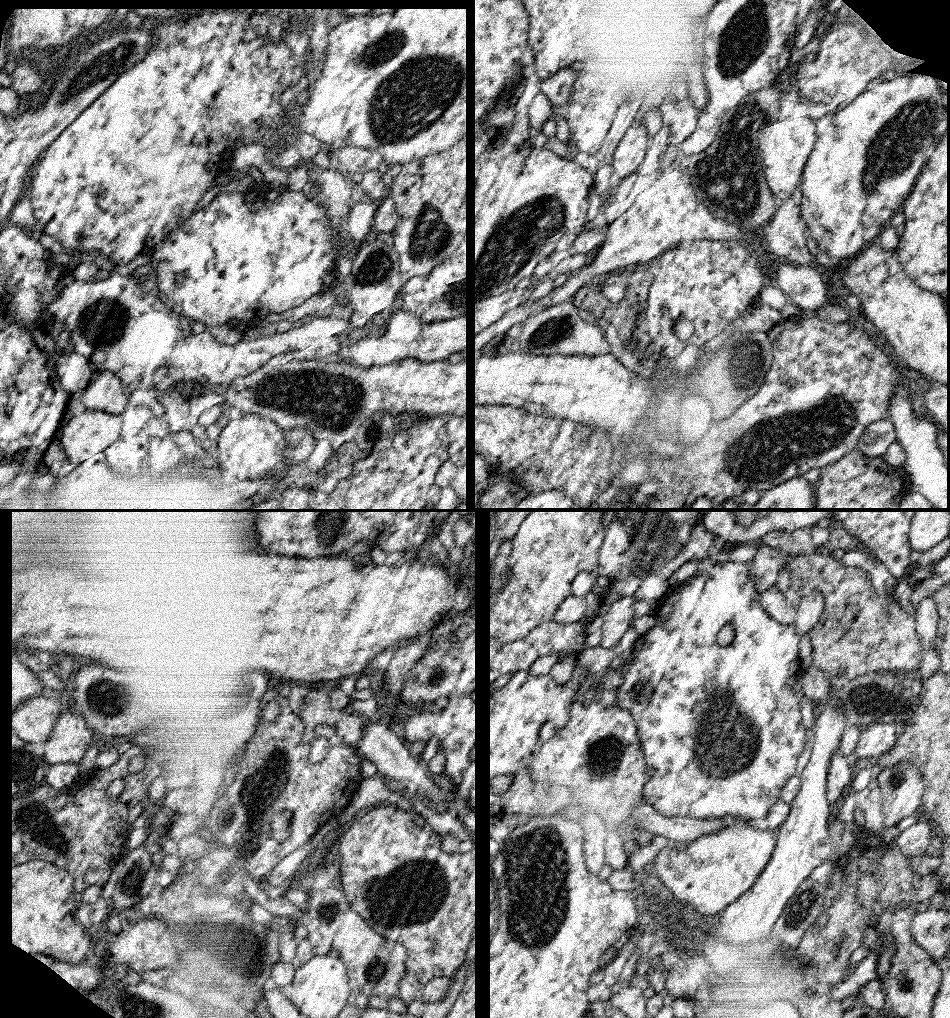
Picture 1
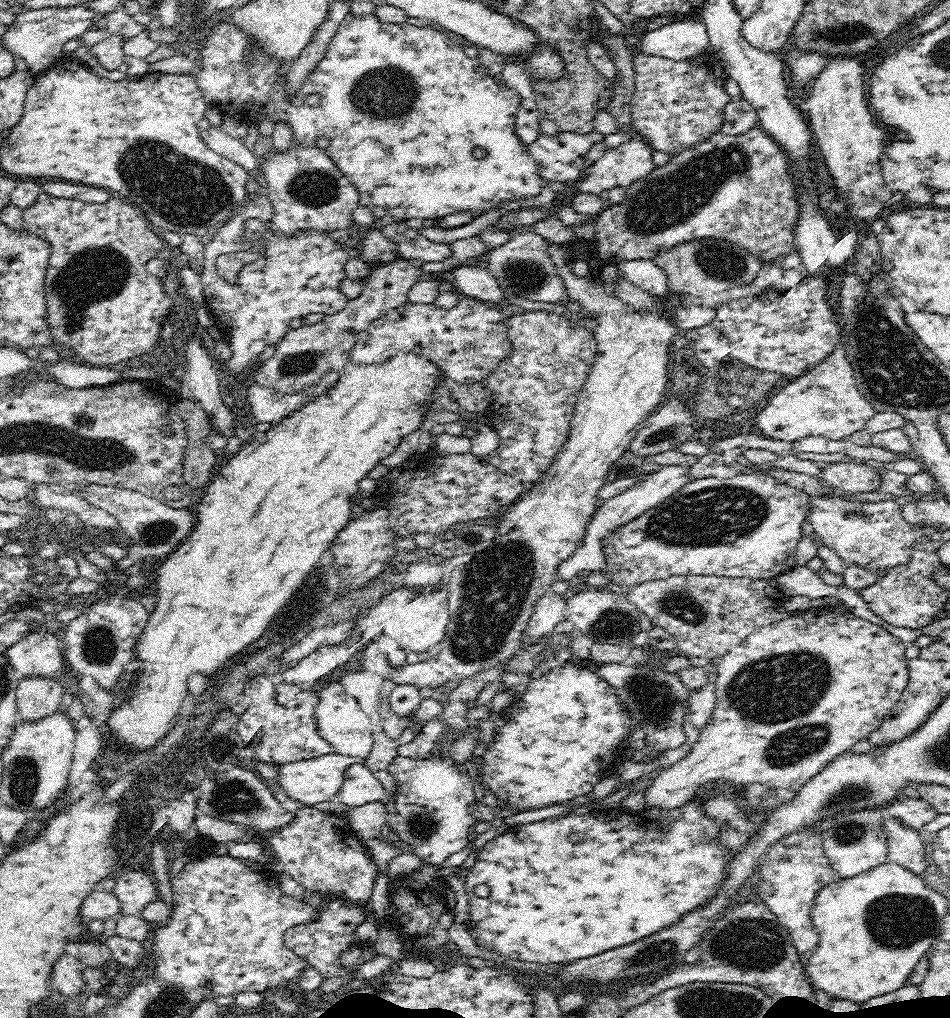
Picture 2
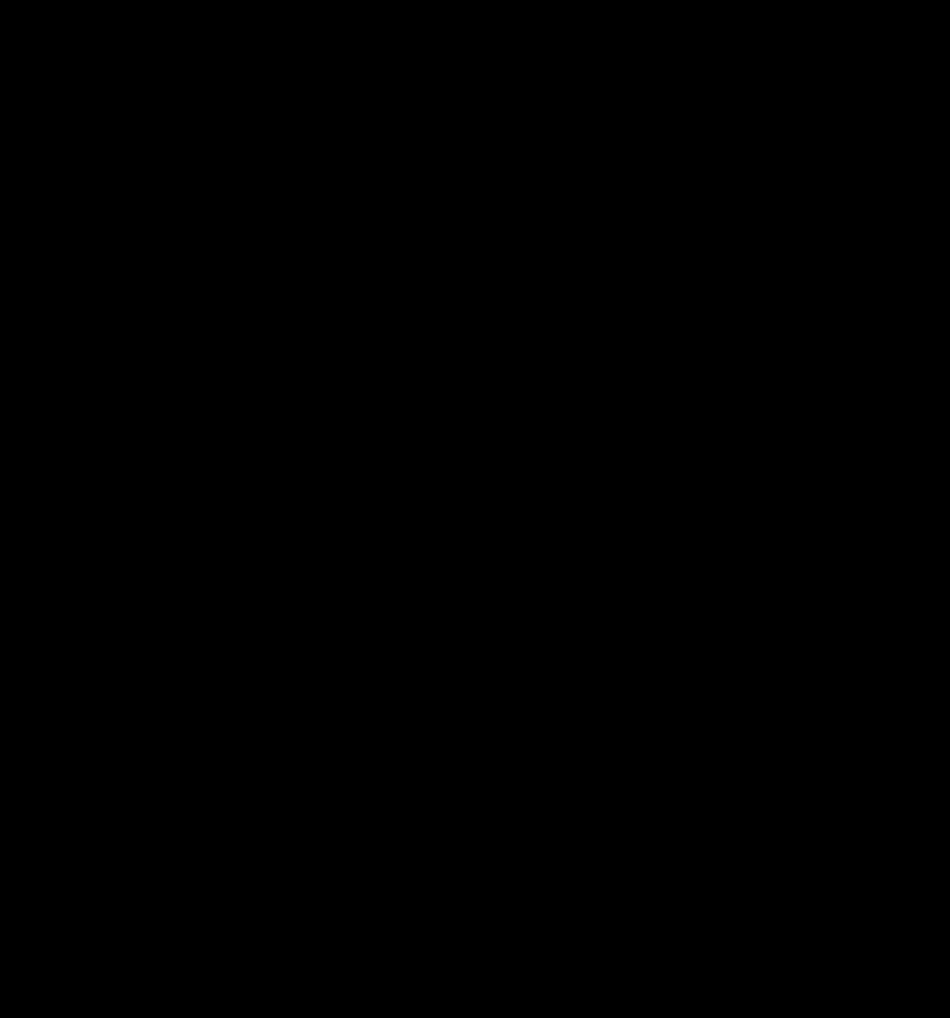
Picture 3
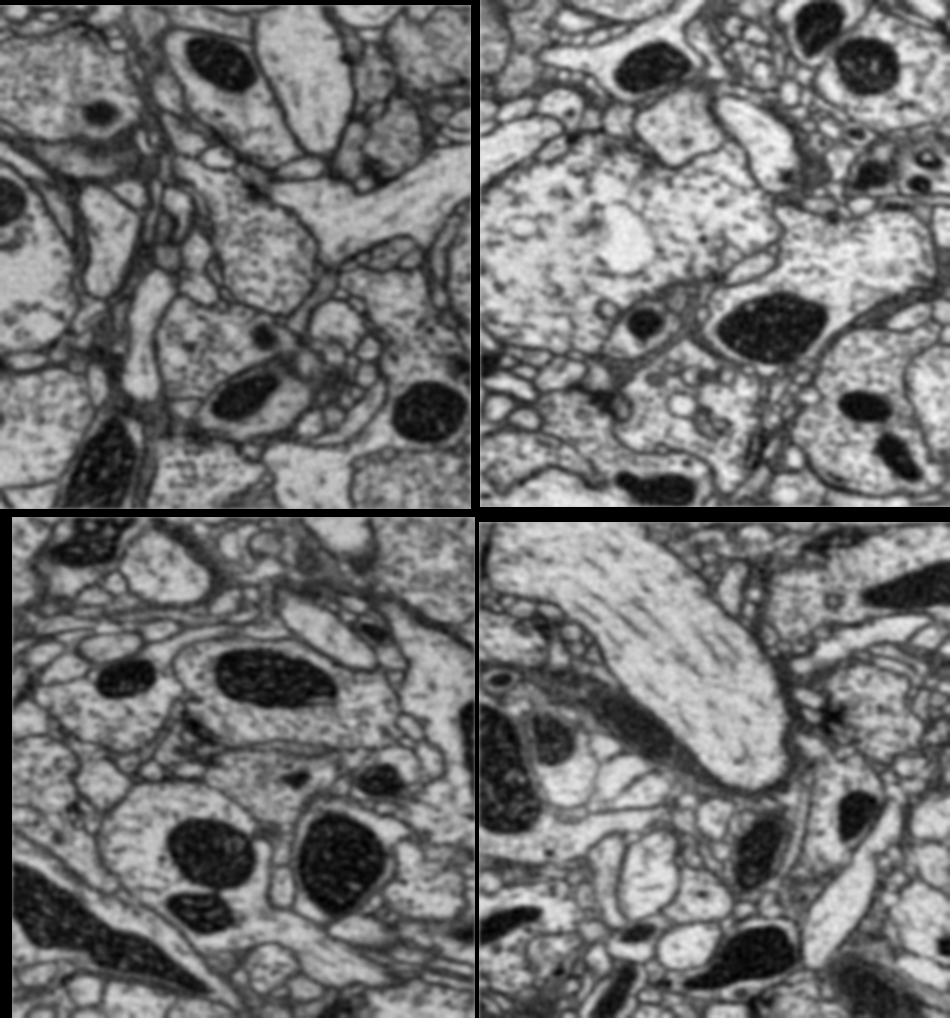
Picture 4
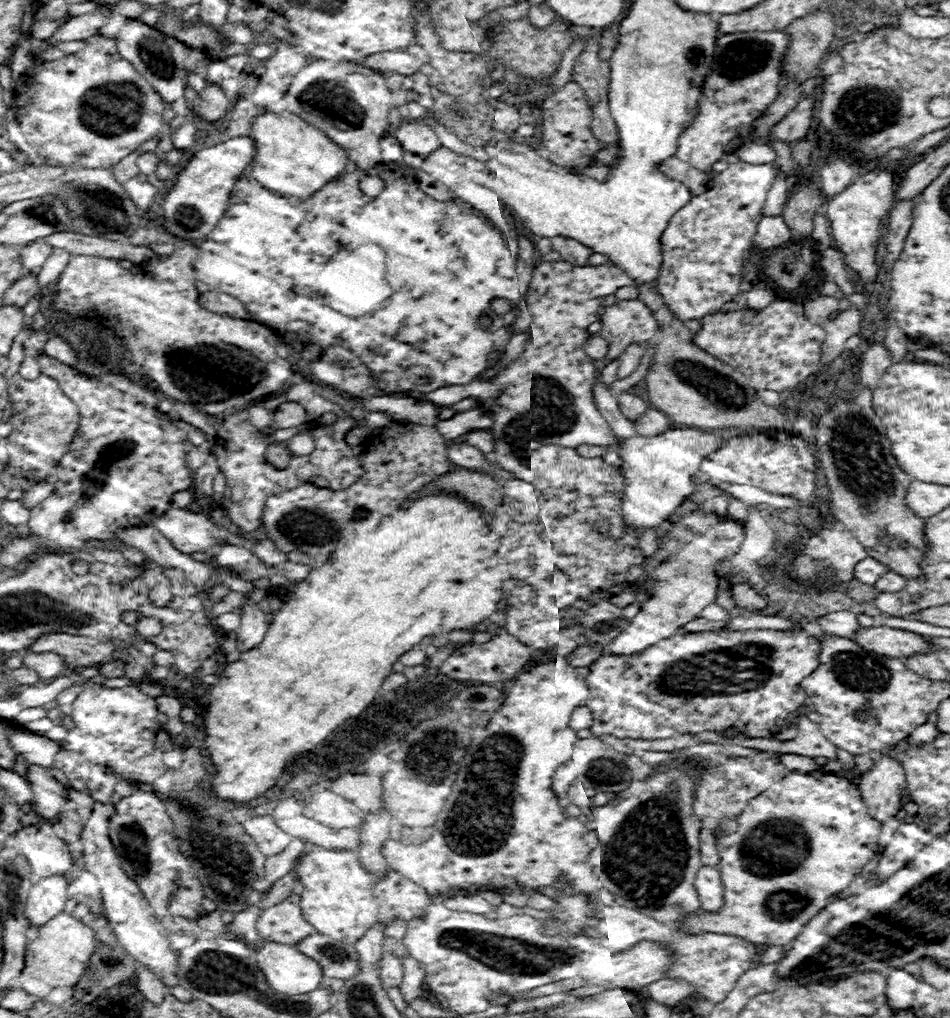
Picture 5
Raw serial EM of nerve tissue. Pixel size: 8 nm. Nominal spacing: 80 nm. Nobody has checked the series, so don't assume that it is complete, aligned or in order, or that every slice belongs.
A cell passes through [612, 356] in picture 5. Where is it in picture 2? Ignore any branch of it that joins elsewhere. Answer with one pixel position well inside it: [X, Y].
[619, 167]

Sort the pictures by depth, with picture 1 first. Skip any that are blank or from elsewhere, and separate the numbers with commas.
1, 2, 4, 5

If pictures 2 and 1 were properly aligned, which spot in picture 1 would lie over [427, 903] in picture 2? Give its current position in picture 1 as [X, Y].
[40, 278]

